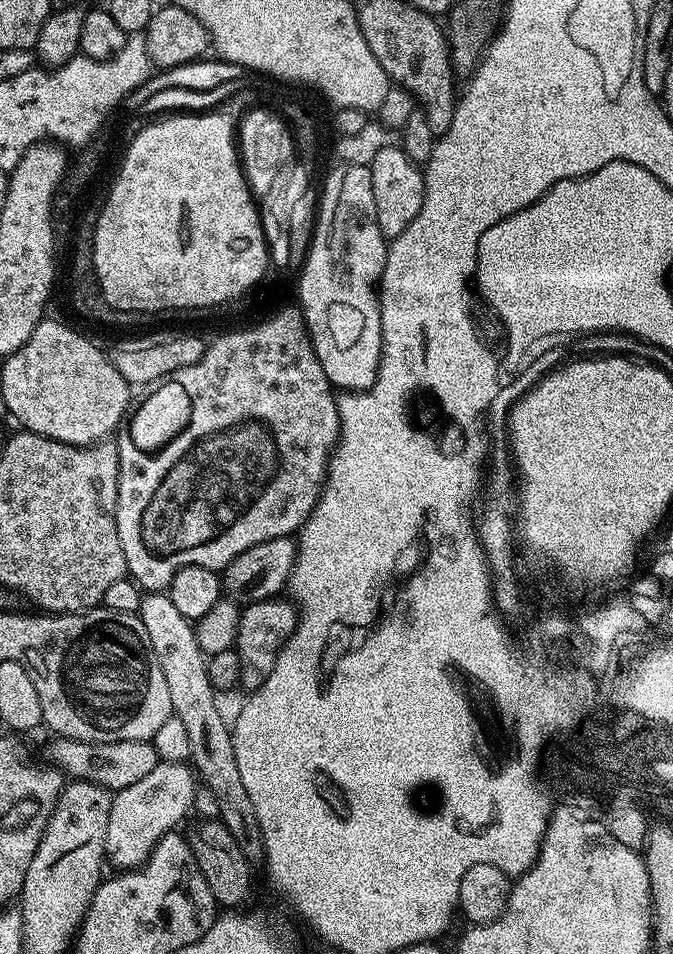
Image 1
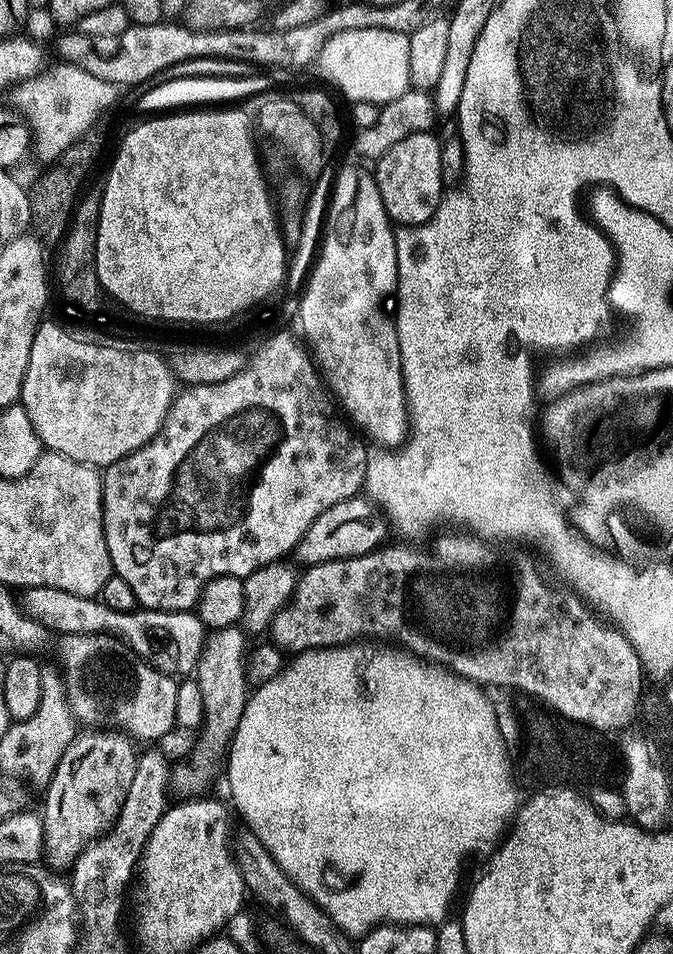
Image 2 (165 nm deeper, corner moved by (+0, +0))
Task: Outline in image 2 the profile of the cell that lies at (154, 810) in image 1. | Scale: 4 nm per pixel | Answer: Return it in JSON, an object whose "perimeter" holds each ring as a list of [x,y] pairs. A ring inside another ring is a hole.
{"perimeter":[[[239,627],[214,628],[205,635],[204,646],[200,656],[196,659],[196,670],[194,678],[198,686],[202,689],[202,706],[204,707],[204,722],[198,732],[199,747],[192,752],[190,760],[177,763],[170,774],[170,788],[175,794],[178,793],[182,798],[200,798],[205,795],[208,783],[212,780],[212,775],[216,772],[216,767],[221,767],[225,759],[228,745],[232,742],[232,736],[236,732],[238,722],[242,718],[242,710],[246,706],[250,695],[248,679],[244,676],[244,662],[246,659],[246,636]]]}

